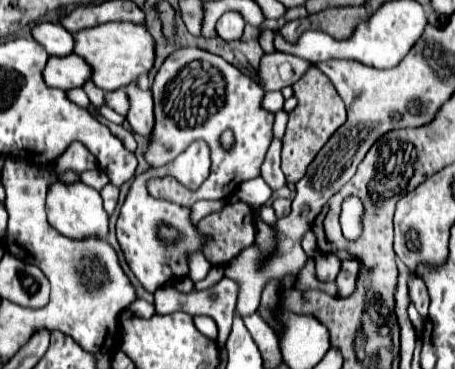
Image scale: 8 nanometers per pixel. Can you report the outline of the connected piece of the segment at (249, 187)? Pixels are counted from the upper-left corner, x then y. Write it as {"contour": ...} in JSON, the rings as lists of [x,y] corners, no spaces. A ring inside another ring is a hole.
{"contour":[[[253,178],[249,182],[243,182],[236,191],[238,199],[252,208],[264,205],[271,198],[271,194],[273,190],[267,186],[263,178]]]}

